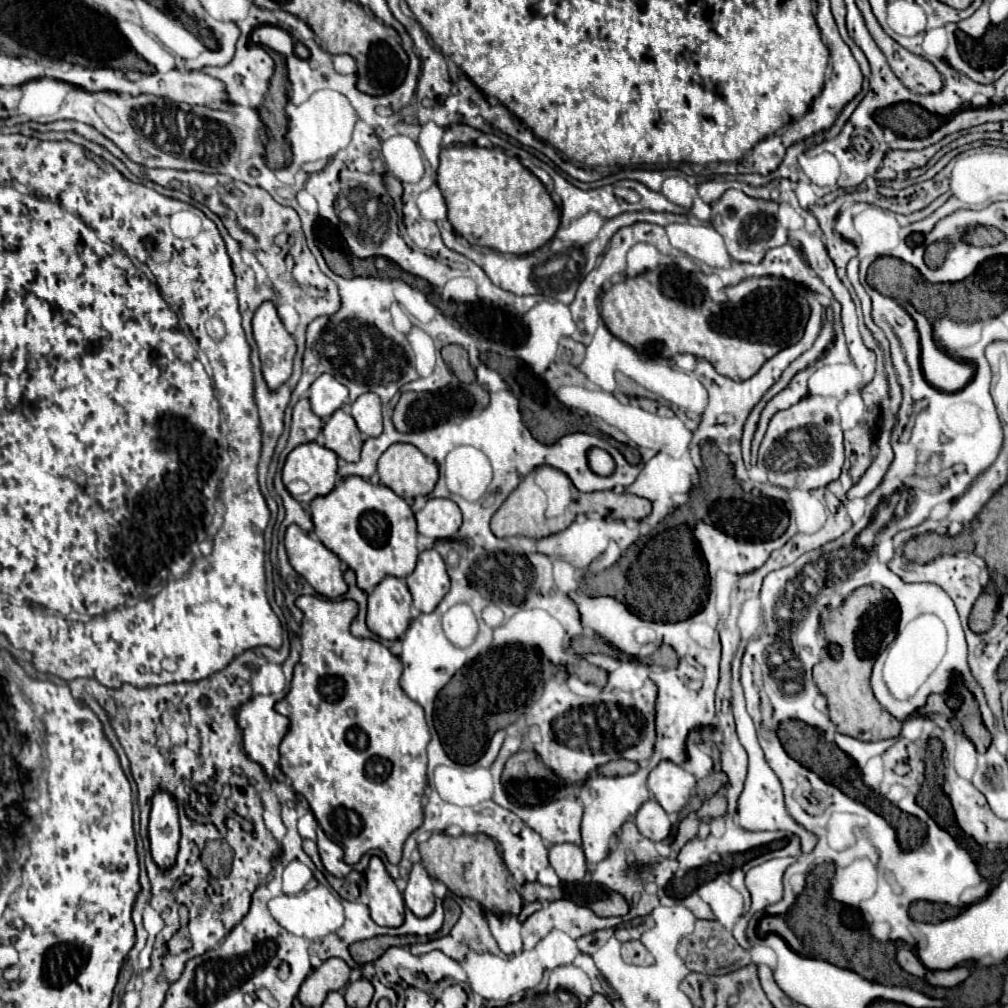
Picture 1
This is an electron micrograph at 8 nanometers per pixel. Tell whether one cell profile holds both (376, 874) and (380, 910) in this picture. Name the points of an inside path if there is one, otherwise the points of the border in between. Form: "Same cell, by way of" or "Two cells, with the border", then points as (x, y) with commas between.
Same cell, by way of (373, 892)

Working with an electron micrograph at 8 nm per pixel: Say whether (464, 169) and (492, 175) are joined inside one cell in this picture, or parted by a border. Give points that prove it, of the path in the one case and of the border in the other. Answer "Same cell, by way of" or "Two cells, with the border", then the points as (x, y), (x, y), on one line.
Same cell, by way of (478, 176)

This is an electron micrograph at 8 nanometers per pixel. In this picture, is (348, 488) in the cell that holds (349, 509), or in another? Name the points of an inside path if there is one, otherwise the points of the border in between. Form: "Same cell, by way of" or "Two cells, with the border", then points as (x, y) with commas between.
Same cell, by way of (348, 499)

